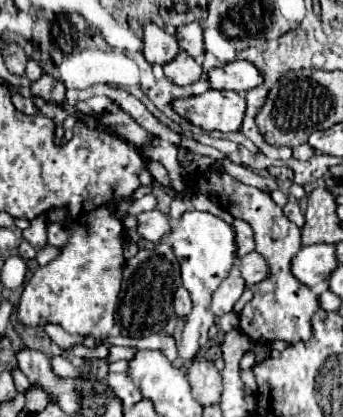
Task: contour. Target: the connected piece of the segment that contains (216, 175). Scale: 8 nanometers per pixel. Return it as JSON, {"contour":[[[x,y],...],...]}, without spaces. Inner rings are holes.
{"contour":[[[211,170],[207,174],[197,174],[193,178],[193,188],[197,192],[205,192],[217,202],[231,212],[233,218],[245,220],[253,232],[255,232],[255,244],[257,252],[265,256],[271,274],[267,280],[253,284],[253,300],[245,304],[245,308],[239,314],[239,330],[251,336],[251,340],[259,344],[269,344],[273,340],[285,340],[285,342],[299,342],[299,340],[309,340],[313,336],[313,316],[321,308],[319,306],[319,296],[299,282],[293,272],[291,272],[291,262],[295,254],[301,250],[301,230],[289,222],[283,216],[283,210],[271,200],[267,192],[261,192],[253,186],[247,186],[231,176],[227,176],[223,170]]]}

